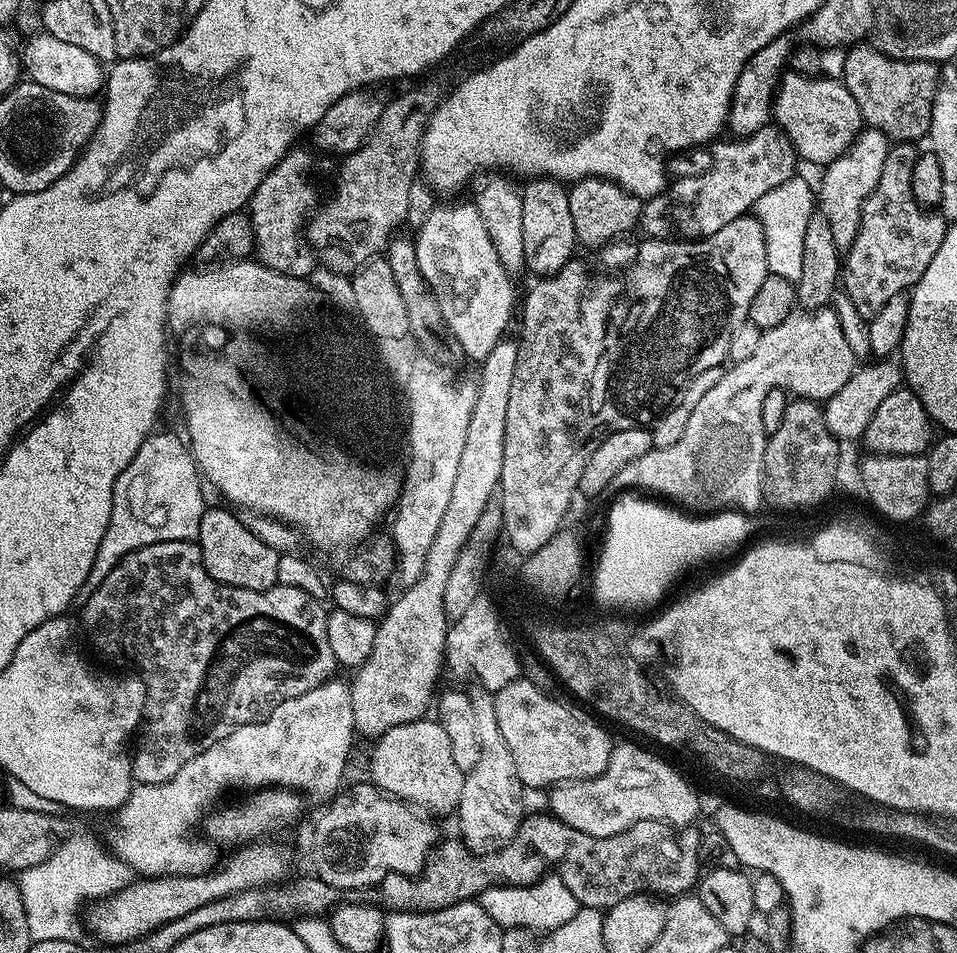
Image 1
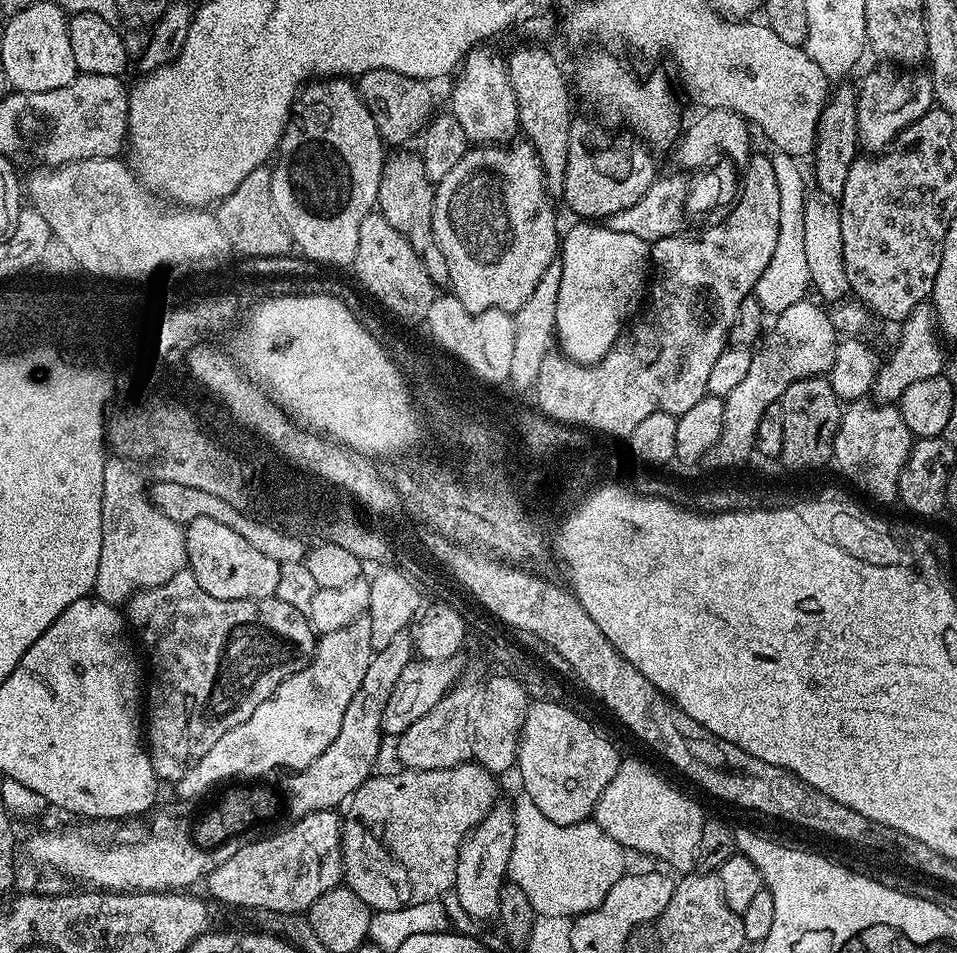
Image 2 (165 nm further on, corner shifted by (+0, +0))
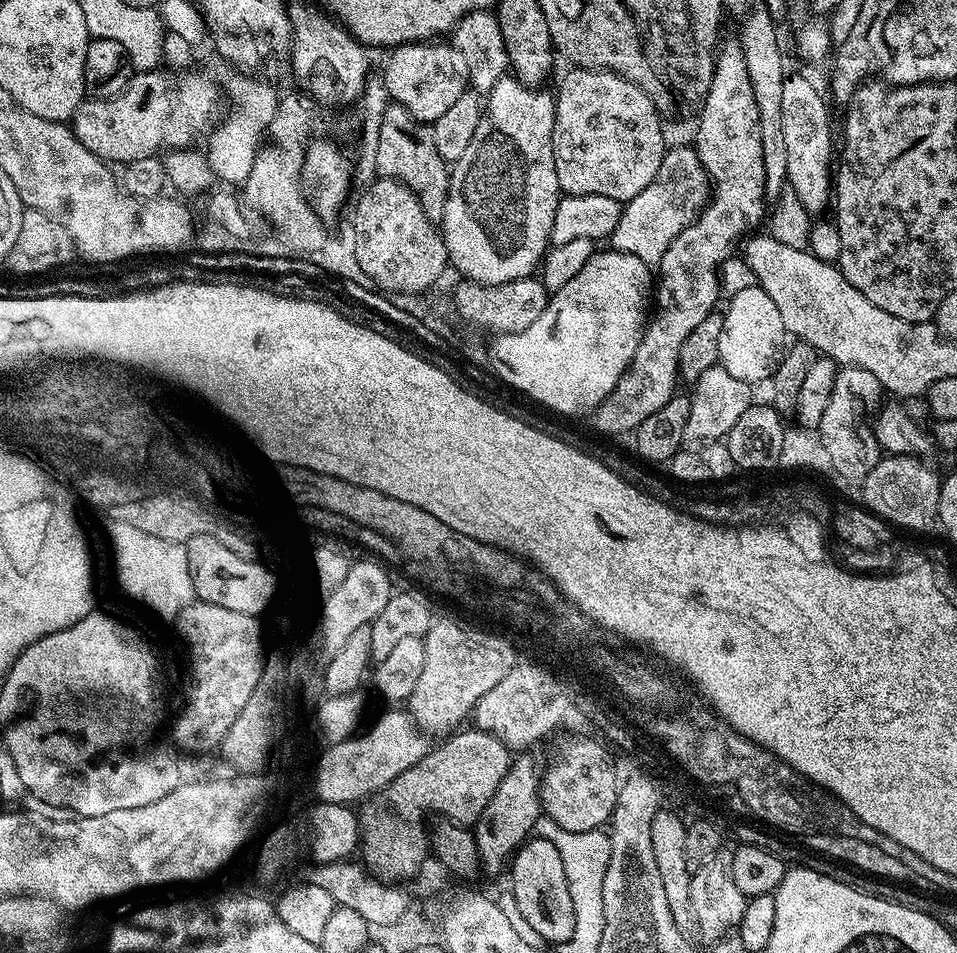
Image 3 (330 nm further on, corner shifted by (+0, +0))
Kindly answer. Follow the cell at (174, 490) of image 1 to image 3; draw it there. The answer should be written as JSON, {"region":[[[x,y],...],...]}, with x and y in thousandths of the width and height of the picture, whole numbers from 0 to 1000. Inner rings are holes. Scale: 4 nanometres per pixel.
{"region":[[[118,545],[114,550],[113,567],[117,570],[117,596],[121,599],[122,615],[136,629],[152,634],[157,641],[164,642],[167,646],[177,646],[177,648],[187,646],[188,641],[203,629],[193,572],[173,569],[169,565],[160,565],[159,561],[152,560],[149,556],[143,556],[140,552],[132,552],[132,548]]]}

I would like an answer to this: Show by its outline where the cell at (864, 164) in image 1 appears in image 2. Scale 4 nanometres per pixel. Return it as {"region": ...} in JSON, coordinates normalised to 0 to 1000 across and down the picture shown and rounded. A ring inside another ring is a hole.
{"region":[[[940,73],[935,80],[932,76],[911,76],[903,84],[903,89],[898,89],[894,110],[897,111],[897,141],[900,152],[911,162],[918,162],[931,152],[947,132],[951,132],[963,120],[968,120],[976,111],[974,100],[974,81],[969,75],[962,73]]]}

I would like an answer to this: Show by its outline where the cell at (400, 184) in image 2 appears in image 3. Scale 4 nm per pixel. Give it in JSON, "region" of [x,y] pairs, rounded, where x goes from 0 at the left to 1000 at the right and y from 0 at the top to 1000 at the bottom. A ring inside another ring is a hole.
{"region":[[[413,107],[406,108],[399,122],[399,132],[396,133],[394,178],[397,185],[421,190],[441,212],[445,227],[457,233],[463,232],[472,186],[469,169],[458,162],[451,131],[442,130]]]}

